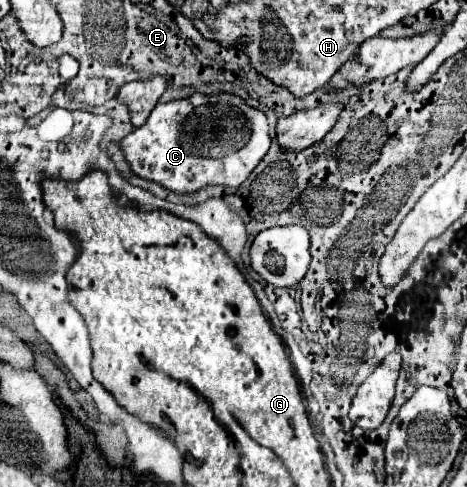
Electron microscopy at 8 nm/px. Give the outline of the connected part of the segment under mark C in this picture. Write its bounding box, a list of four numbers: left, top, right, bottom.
[122,91,270,193]

